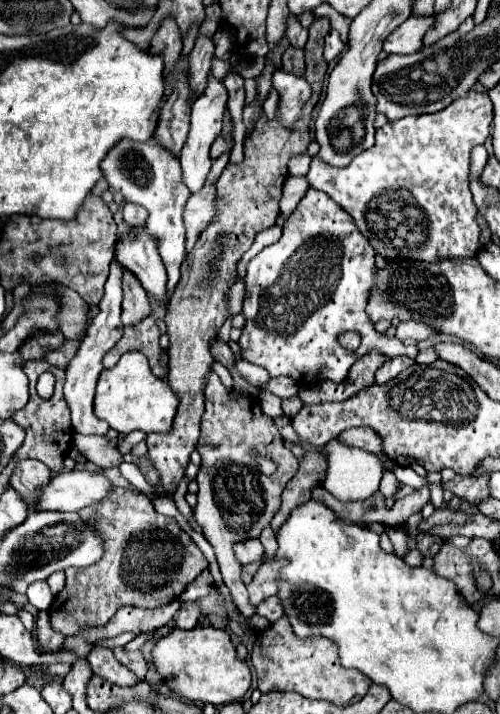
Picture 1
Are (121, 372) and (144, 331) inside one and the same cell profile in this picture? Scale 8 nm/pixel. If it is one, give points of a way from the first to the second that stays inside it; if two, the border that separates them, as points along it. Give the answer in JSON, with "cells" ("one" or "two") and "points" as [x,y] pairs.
{"cells":"two","points":[[105,368],[114,367],[124,353],[136,350],[143,353],[143,356],[146,356],[151,372],[156,377],[162,378]]}

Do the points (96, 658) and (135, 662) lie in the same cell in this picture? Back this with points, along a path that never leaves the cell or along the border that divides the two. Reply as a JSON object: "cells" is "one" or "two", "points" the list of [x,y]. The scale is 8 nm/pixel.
{"cells":"two","points":[[113,651],[114,655],[116,656],[116,659],[122,665],[124,665],[124,667],[127,667],[132,673],[134,673],[134,675],[140,681]]}

